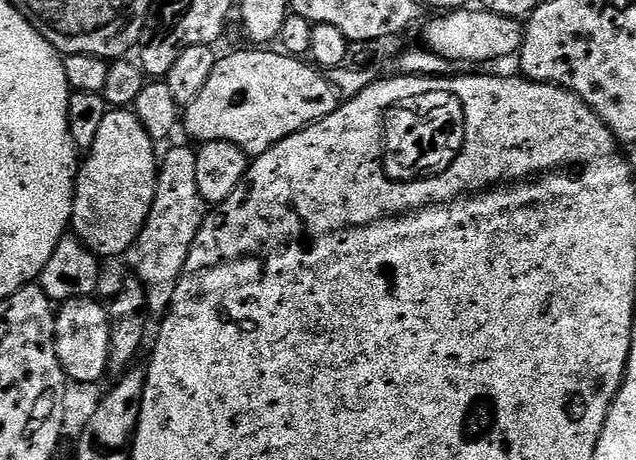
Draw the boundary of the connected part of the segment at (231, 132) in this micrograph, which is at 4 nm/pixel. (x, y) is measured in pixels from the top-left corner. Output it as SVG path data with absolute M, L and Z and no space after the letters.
M274 48L250 49L254 50L238 50L223 58L221 55L215 61L212 76L208 76L208 84L200 88L200 96L181 111L181 129L186 129L187 136L195 138L195 143L227 142L236 144L248 156L257 156L338 109L340 95L321 69L301 57L293 57L277 49L270 50Z

